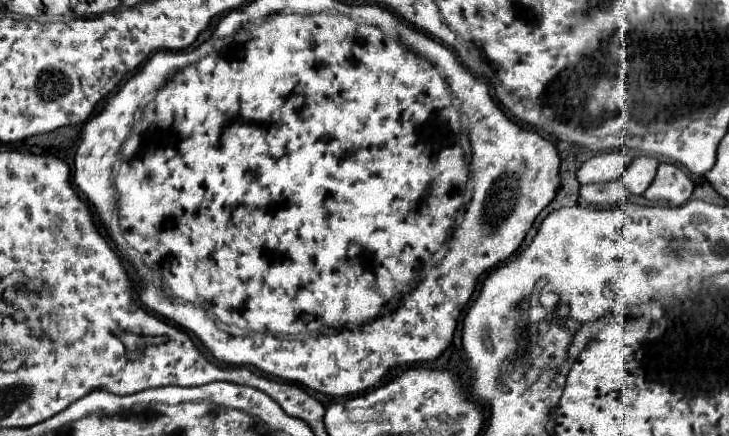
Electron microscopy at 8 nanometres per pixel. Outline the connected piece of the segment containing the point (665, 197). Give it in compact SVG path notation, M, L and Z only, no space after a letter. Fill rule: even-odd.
M661 163L659 171L643 193L643 197L651 203L667 203L667 205L683 205L695 189L693 179L673 163Z

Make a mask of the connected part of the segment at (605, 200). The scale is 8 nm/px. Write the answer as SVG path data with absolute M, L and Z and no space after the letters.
M621 179L609 181L609 183L593 183L593 185L583 185L581 187L581 197L591 205L609 207L609 205L617 205L617 203L625 201L627 199L627 189L621 183Z

